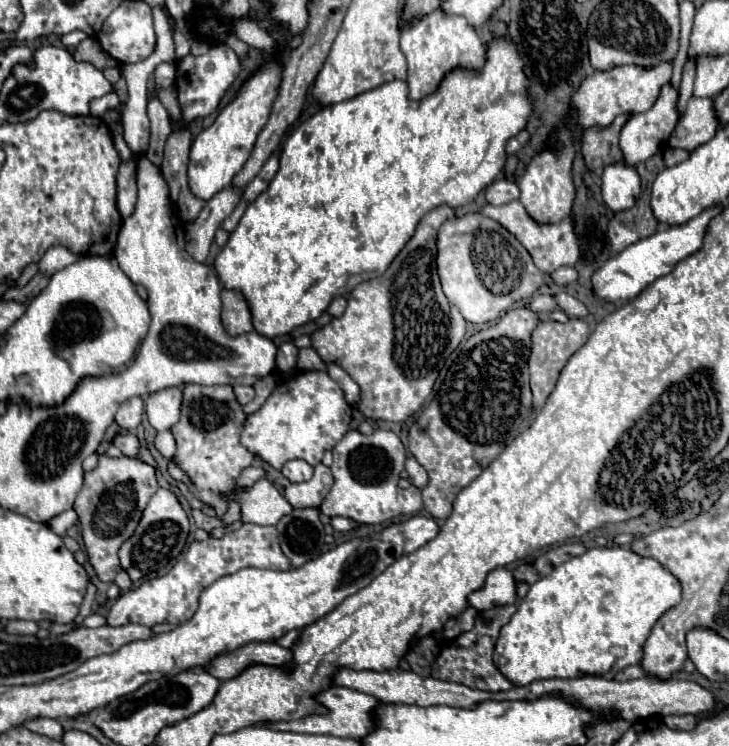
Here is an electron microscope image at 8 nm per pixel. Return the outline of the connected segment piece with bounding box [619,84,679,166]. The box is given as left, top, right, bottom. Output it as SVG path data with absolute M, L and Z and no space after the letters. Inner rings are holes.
M667 84L661 90L659 100L655 102L655 106L649 112L633 114L627 120L627 124L621 130L621 144L619 144L621 146L621 152L623 152L623 162L627 162L627 166L635 166L635 164L651 158L653 154L657 154L661 150L663 144L667 144L667 138L671 136L673 128L679 122L679 114L677 114L675 102L677 102L677 90L673 90L671 84Z

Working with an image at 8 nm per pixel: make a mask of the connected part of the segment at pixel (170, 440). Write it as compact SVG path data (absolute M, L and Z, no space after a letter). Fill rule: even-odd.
M163 430L155 436L155 446L163 456L171 458L175 454L175 436L169 430Z

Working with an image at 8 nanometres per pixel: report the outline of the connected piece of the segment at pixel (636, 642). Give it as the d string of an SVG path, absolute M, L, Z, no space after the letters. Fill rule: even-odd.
M621 546L591 548L583 556L575 556L557 566L549 576L537 580L529 588L527 596L517 604L517 612L511 616L509 624L501 628L493 662L513 686L525 686L547 678L579 678L585 674L611 678L621 666L625 668L641 662L643 644L653 624L679 600L681 586L677 578L657 560L637 556Z

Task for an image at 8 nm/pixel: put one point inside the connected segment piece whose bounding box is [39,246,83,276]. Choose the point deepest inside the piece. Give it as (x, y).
(57, 257)

